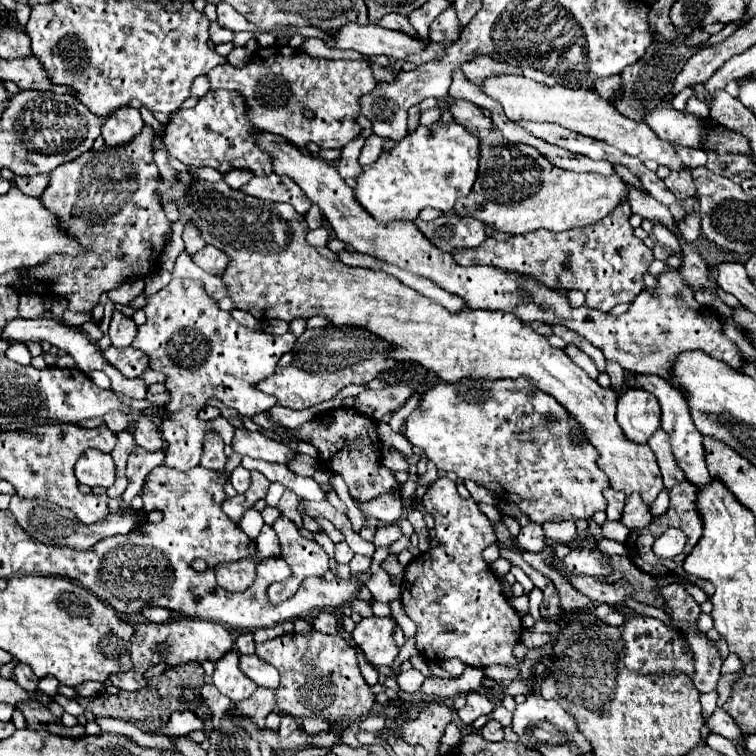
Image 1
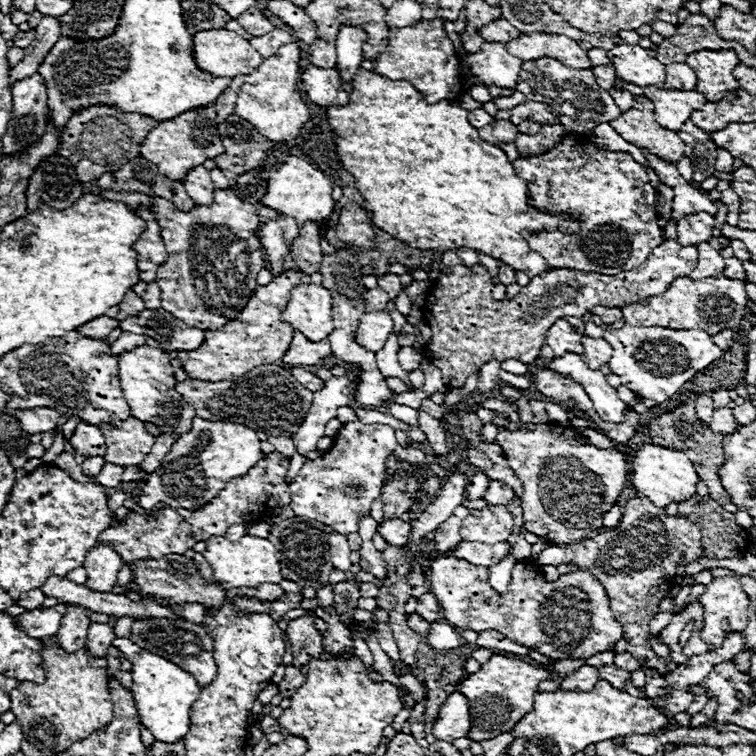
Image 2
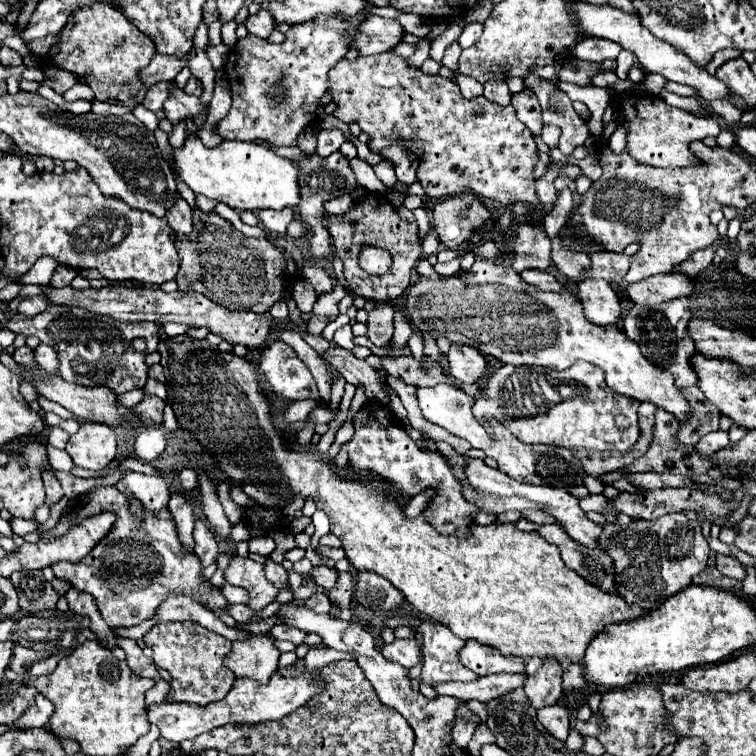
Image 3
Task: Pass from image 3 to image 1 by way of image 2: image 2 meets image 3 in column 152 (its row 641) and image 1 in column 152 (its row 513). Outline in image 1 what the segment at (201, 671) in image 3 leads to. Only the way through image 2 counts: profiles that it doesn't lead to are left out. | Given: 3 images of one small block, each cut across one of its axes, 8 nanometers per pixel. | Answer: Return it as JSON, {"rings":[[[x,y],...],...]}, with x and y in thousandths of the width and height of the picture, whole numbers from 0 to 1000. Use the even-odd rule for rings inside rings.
{"rings":[[[249,817],[249,820],[230,820],[222,825],[188,825],[188,828],[177,831],[177,841],[175,841],[175,878],[177,878],[175,886],[161,889],[161,892],[148,892],[143,899],[161,913],[180,913],[193,905],[188,892],[201,878],[222,876],[228,881],[235,881],[235,878],[246,878],[251,873],[286,876],[304,857],[307,857],[304,836],[294,825],[286,825],[286,823],[267,823],[267,820]]]}

